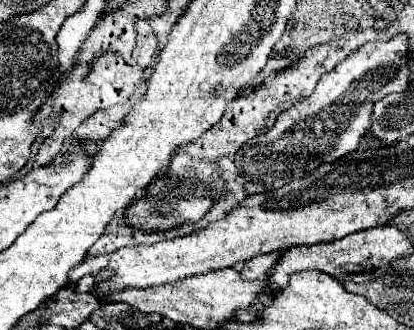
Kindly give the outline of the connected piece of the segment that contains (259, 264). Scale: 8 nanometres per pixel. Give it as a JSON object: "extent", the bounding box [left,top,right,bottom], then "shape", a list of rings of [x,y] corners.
{"extent":[242,249,286,279],"shape":[[[278,249],[278,251],[270,251],[270,253],[264,253],[264,255],[252,257],[250,261],[244,263],[244,267],[242,267],[242,277],[248,277],[248,279],[264,277],[264,275],[278,263],[278,259],[282,257],[284,251],[286,251],[286,249]]]}

